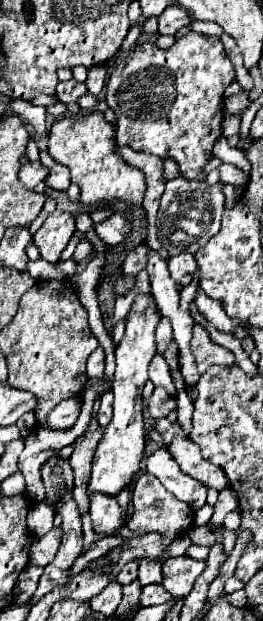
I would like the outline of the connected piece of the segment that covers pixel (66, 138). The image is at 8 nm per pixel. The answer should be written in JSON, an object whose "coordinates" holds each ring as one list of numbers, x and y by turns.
{"coordinates":[[100,111,68,115,52,123,48,153,54,157,54,161,70,169,72,183,80,185,80,191,82,191,80,201,84,205,126,201,130,211,138,213,146,191,144,173,128,165,120,155,116,155,118,149,116,149,114,137,116,137,114,127,104,119,104,113]]}

